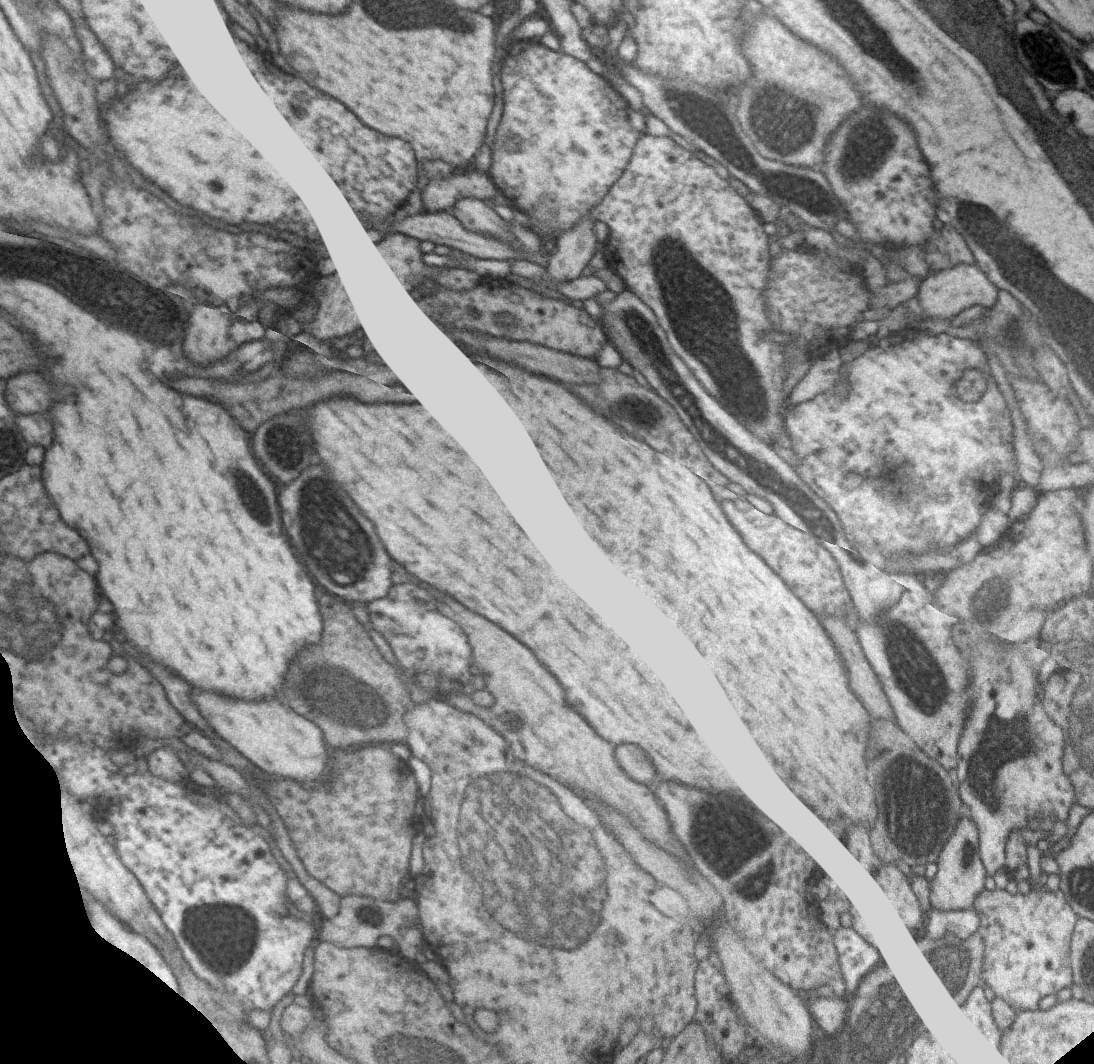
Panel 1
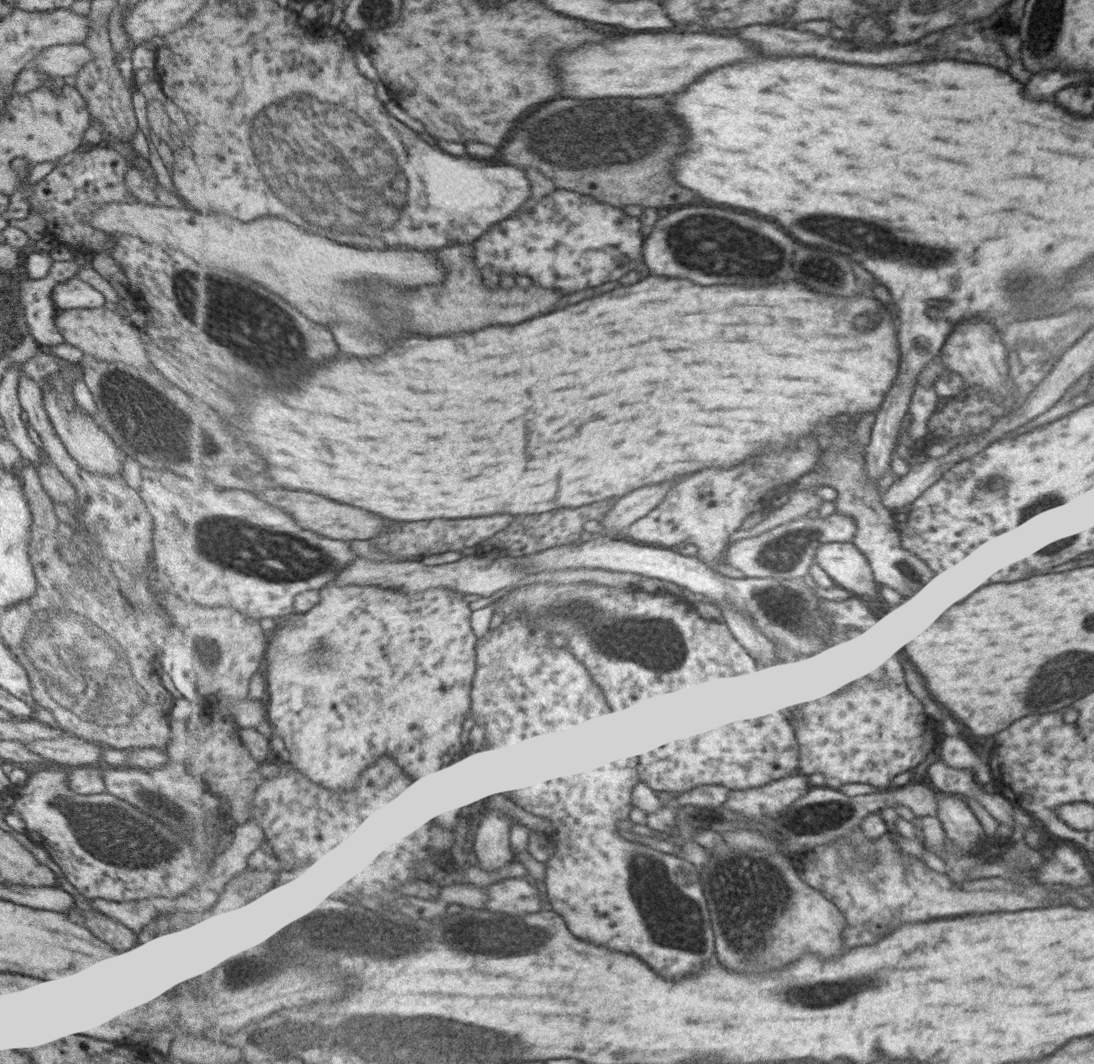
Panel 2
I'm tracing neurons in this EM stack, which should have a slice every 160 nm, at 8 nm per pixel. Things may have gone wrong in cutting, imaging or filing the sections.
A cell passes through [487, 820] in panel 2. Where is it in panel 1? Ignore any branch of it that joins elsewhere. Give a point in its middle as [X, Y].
[947, 291]

